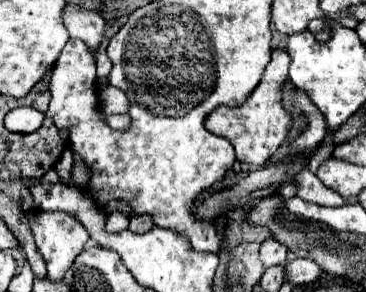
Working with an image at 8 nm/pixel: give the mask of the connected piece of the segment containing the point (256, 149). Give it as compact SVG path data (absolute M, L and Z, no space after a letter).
M273 50L271 62L267 64L263 78L259 86L255 88L255 92L251 94L251 98L243 106L237 106L237 108L221 106L213 110L213 114L205 120L205 126L213 134L223 136L233 144L239 162L263 166L275 154L279 144L285 140L289 124L293 122L291 114L287 114L281 104L281 96L283 96L281 84L285 84L287 80L287 70L289 70L289 54L285 54L285 50Z

